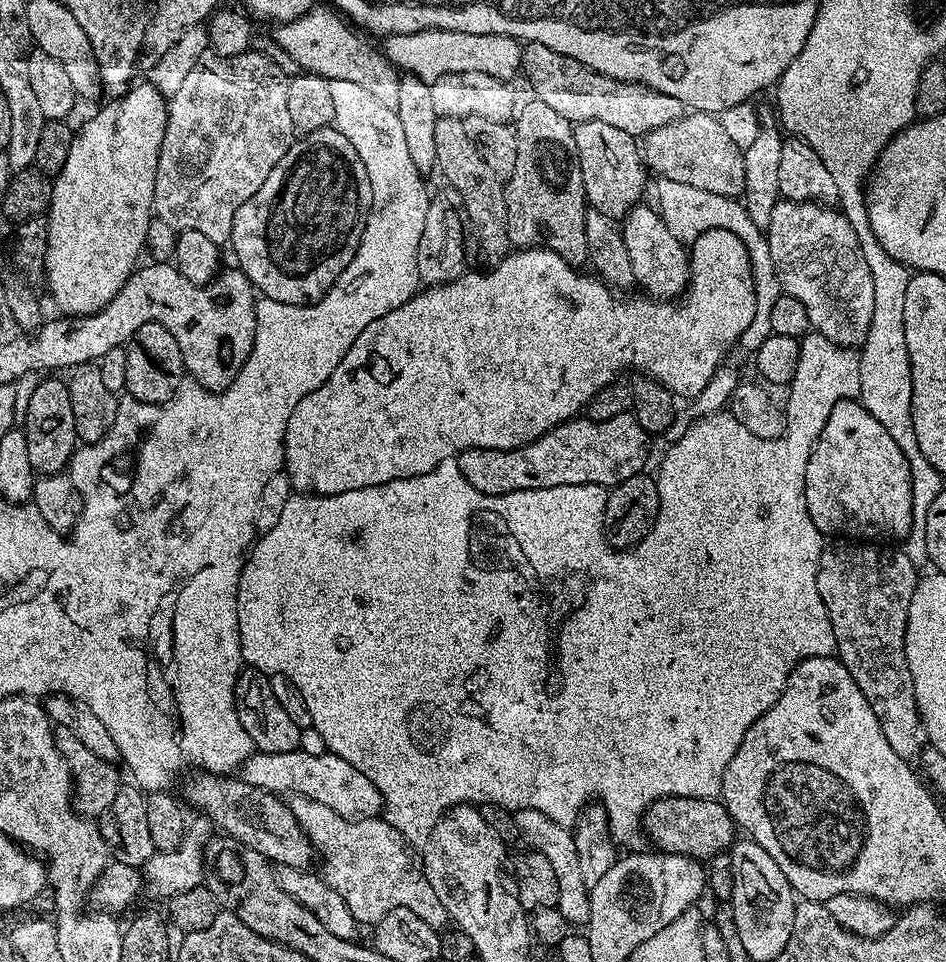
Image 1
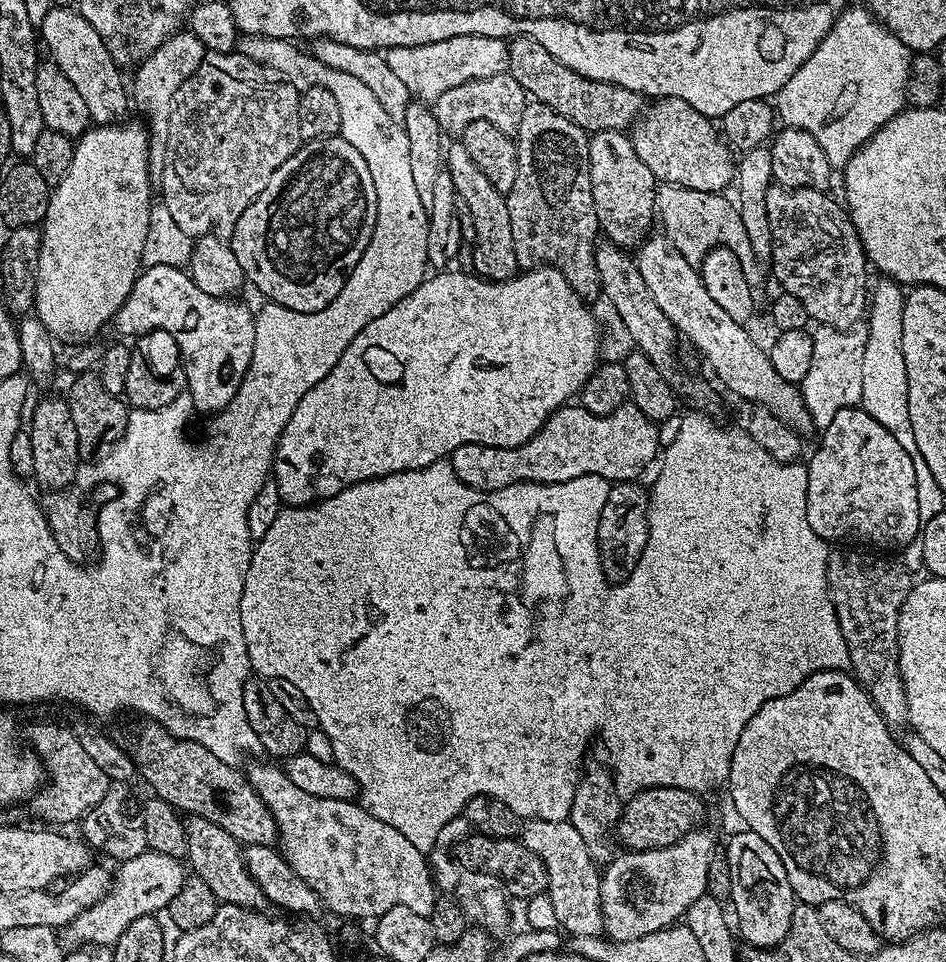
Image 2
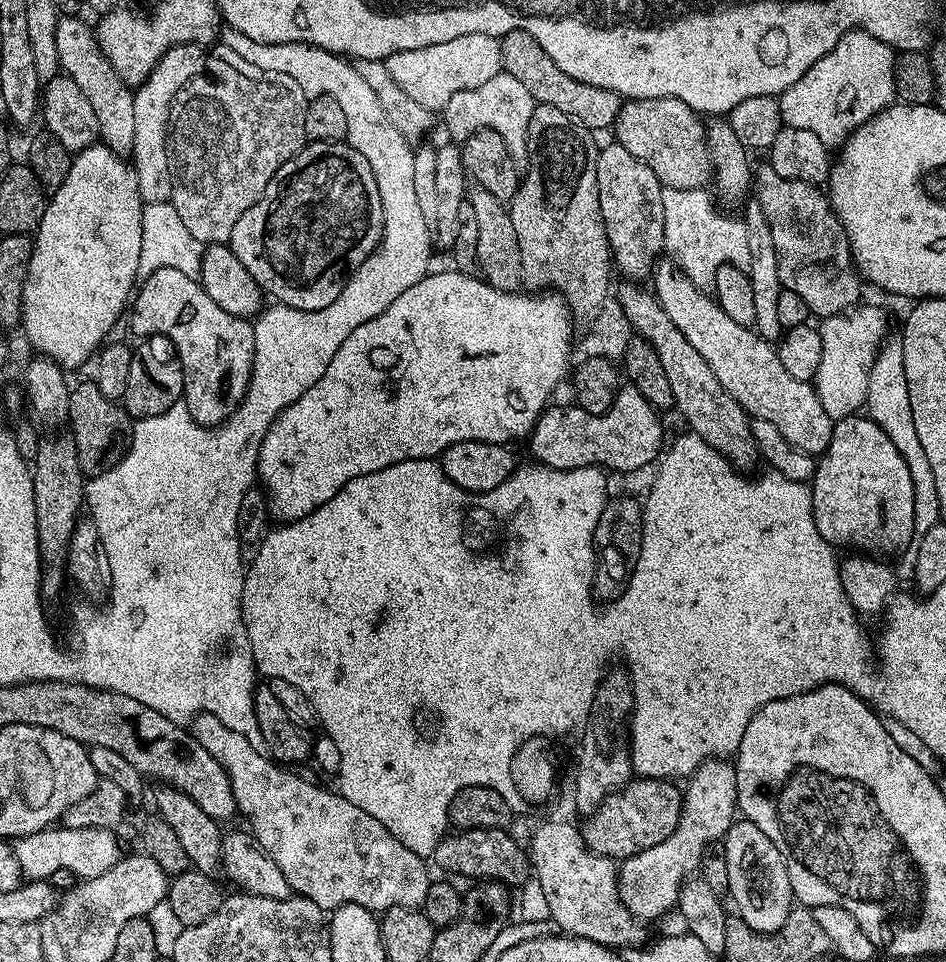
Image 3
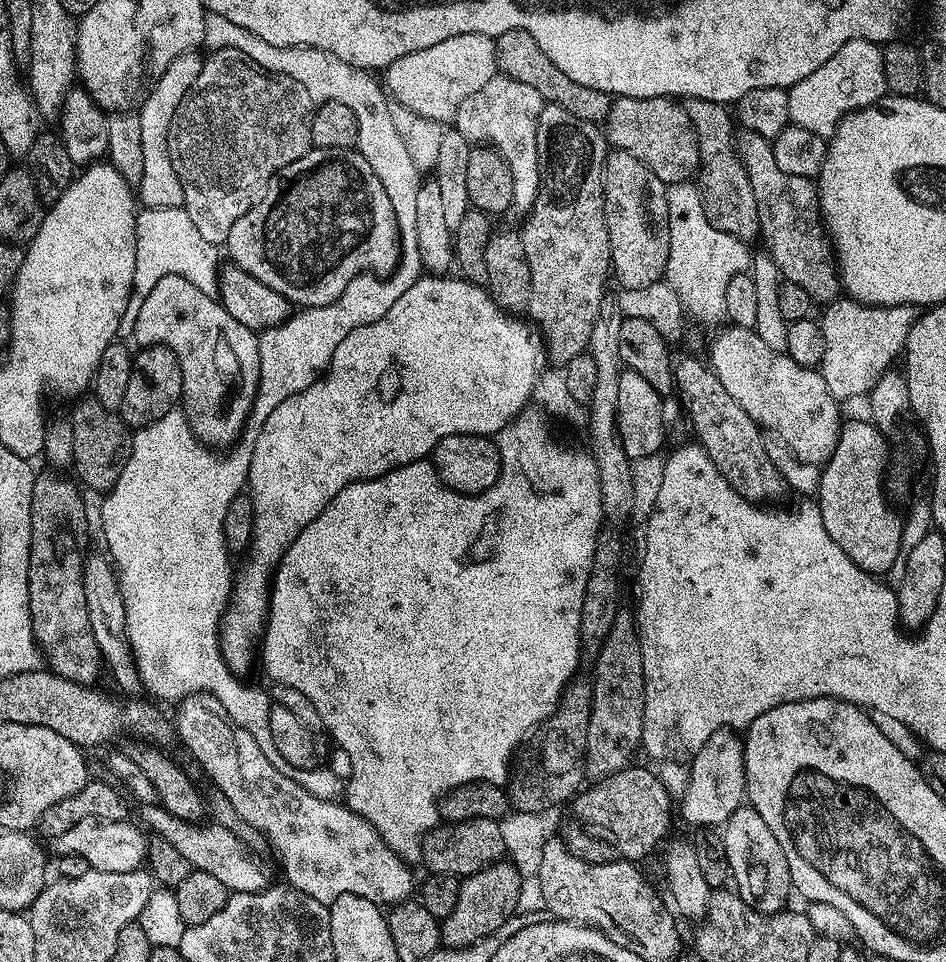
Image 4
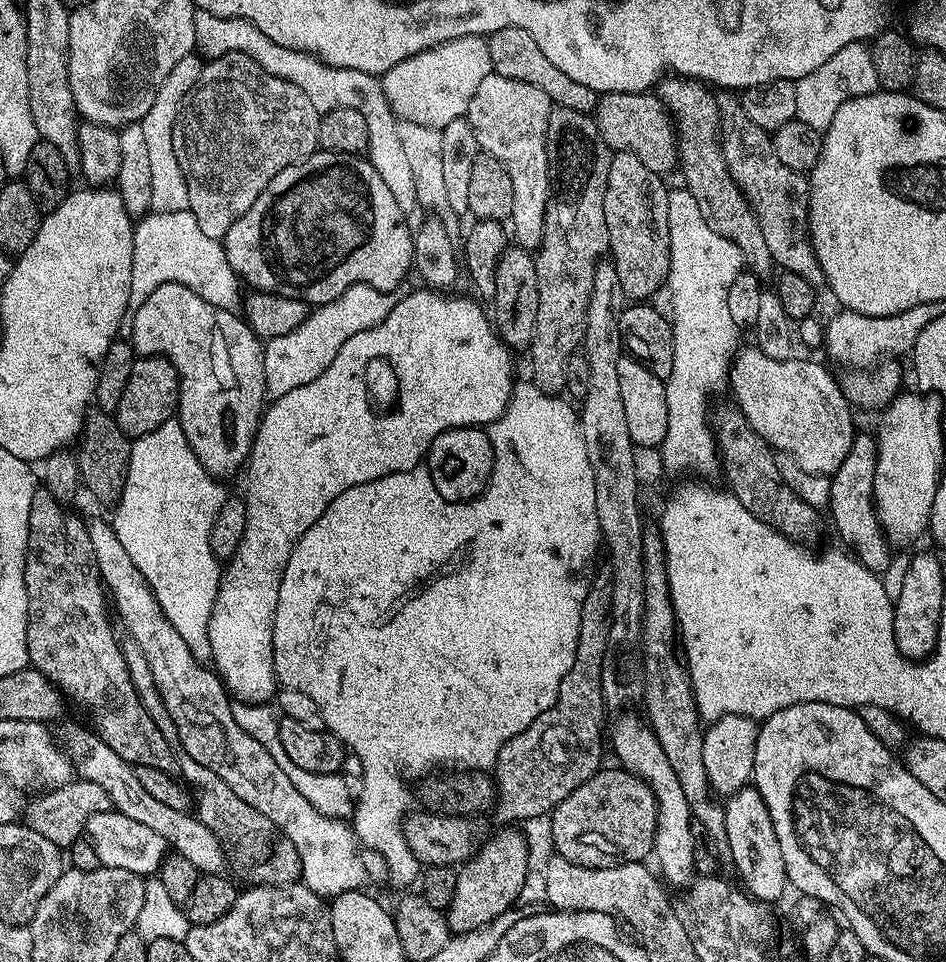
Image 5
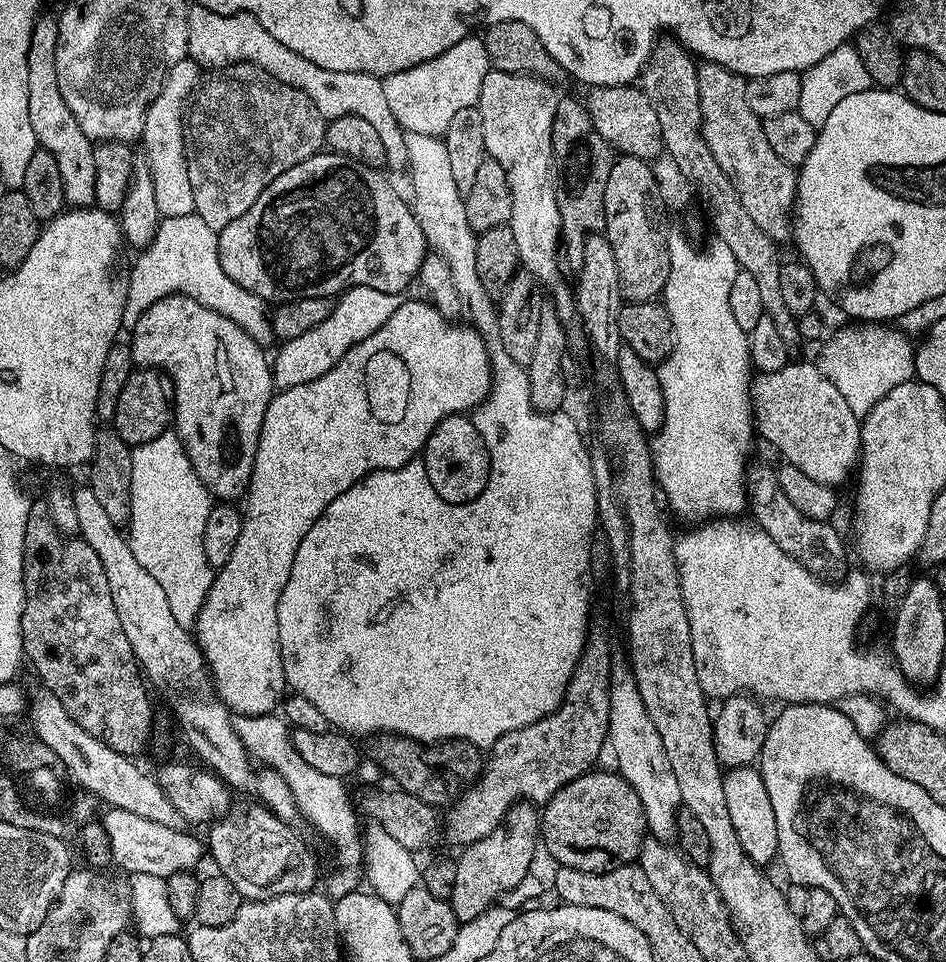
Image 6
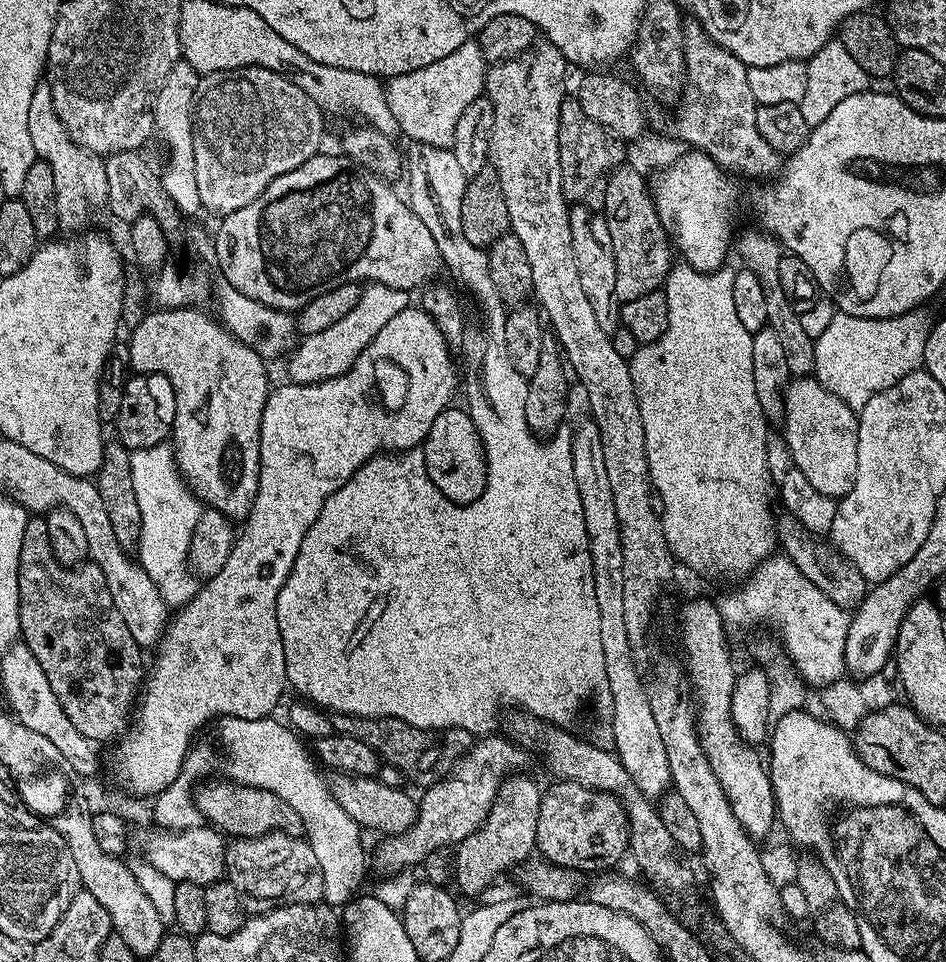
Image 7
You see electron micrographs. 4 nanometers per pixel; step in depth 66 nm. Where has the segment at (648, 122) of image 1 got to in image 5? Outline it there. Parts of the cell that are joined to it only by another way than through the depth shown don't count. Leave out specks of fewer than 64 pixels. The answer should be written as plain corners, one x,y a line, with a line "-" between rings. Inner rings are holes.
510,26
506,30
491,33
487,37
487,41
490,62
495,75
504,80
517,80
540,88
542,94
546,94
546,98
550,98
557,108
578,110
589,114
595,113
597,93
592,92
590,86
582,86
582,82
574,82
574,78
562,74
562,70
558,70
558,66
554,66
554,62
550,62
550,58
546,58
546,54
542,54
542,50
538,50
538,42
534,42
534,38
530,38
530,34
526,30
522,30
518,26

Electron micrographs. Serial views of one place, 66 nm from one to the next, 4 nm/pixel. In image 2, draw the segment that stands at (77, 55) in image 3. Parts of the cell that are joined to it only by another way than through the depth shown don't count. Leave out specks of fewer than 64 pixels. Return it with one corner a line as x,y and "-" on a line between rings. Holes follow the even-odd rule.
72,6
49,7
46,18
42,18
38,25
38,36
46,52
48,47
48,52
52,55
49,56
51,63
57,64
62,74
66,74
70,82
74,82
78,94
82,94
88,119
93,125
115,124
127,117
124,115
128,112
128,104
130,108
130,96
126,91
126,80
124,84
123,78
120,77
121,65
116,64
102,36
94,30
90,22
86,22
79,10

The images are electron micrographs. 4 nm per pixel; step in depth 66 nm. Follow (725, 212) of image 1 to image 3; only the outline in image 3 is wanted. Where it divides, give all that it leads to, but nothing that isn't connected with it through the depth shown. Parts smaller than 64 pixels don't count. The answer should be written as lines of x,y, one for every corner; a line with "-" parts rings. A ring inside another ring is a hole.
662,187
662,218
664,219
664,246
670,253
676,267
682,269
686,278
694,282
697,288
707,289
716,279
716,272
723,264
734,266
738,270
750,270
750,249
746,239
746,226
743,219
727,216
716,209
717,201
708,188
694,190
674,190

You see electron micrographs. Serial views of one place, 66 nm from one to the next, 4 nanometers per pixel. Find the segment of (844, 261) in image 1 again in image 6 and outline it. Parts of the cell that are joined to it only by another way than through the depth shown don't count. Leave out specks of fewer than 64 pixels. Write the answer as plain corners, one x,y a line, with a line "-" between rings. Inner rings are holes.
705,63
703,67
701,80
708,80
708,84
700,84
700,109
704,115
700,129
706,146
710,146
710,154
714,154
714,162
718,162
722,174
730,178
742,206
746,206
746,214
754,218
758,230
774,241
791,241
797,169
782,162
782,158
770,150
761,117
756,116
754,110
750,110
750,102
746,102
748,80
717,64

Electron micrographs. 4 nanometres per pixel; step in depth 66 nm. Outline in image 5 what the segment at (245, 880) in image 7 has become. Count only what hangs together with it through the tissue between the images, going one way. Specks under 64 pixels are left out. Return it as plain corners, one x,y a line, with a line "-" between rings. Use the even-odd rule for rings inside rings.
128,642
123,645
124,657
130,670
130,678
134,682
134,690
146,706
146,714
154,718
154,726
162,730
162,738
169,743
170,752
174,754
177,771
181,779
189,786
196,786
198,790
198,809
196,815
204,826
219,838
225,848
229,863
234,864
235,870
253,885
278,886
295,883
300,877
301,860
294,844
286,839
277,829
274,822
261,814
254,807
243,802
242,798
234,794
234,790
227,786
222,778
215,774
208,766
197,762
182,744
178,726
174,726
174,718
170,718
170,710
166,710
166,702
162,702
162,693
154,682
154,674
150,674
150,666
142,654
142,650
135,644

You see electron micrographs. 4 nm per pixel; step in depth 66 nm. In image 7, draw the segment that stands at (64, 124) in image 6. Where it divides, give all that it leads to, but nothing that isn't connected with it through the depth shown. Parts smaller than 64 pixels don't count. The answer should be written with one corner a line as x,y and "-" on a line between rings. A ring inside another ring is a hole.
47,82
37,84
34,90
34,98
30,98
30,142
34,142
34,150
39,159
45,160
54,174
54,194
56,195
56,209
60,220
60,228
84,228
91,220
100,220
109,215
108,211
108,179
106,178
106,166
104,160
95,152
86,150
70,138
66,126
58,118
54,110
54,102
50,94
50,86

